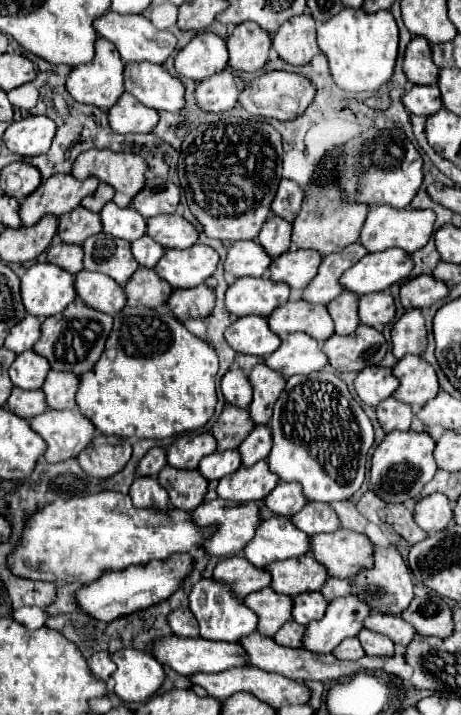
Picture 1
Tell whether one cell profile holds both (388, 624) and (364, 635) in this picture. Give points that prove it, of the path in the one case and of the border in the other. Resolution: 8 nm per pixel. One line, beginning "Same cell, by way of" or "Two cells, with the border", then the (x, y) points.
Two cells, with the border (364, 628), (370, 629), (370, 631), (380, 632), (382, 633), (382, 635), (386, 635), (386, 637), (389, 637), (394, 642), (395, 650), (397, 652)

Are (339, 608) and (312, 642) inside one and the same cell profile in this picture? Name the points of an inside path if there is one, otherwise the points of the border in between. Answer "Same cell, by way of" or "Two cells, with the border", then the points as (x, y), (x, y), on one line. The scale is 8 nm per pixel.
Same cell, by way of (327, 625)

